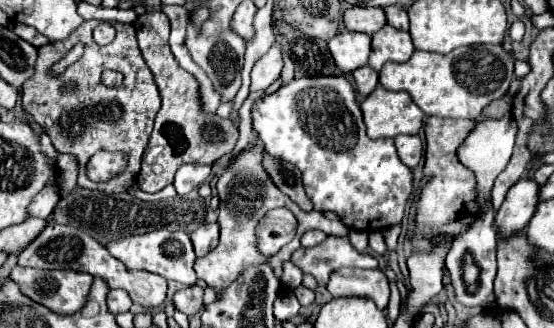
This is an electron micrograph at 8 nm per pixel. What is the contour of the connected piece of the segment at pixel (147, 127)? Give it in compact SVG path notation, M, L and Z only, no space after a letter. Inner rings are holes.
M85 21L79 25L67 39L47 43L37 49L37 63L35 63L35 75L25 81L23 85L23 97L21 105L27 113L33 115L33 119L43 127L43 131L51 137L51 143L59 153L71 153L79 161L79 187L85 189L97 189L105 193L119 193L125 191L133 179L139 175L141 167L141 155L147 145L147 139L153 129L153 119L161 107L161 97L157 91L157 85L153 81L153 73L149 71L147 63L143 61L135 27L133 25L121 25L115 23L117 37L107 47L101 47L93 41L93 29L97 27L97 21ZM77 43L83 43L85 51L79 61L69 65L63 73L63 79L75 85L75 91L61 93L53 87L53 79L49 79L47 71L49 65L61 61ZM105 69L115 69L125 75L121 87L111 89L101 83L101 73ZM97 151L119 151L127 155L127 167L123 173L119 173L115 179L109 179L105 183L93 183L87 177L87 163Z

